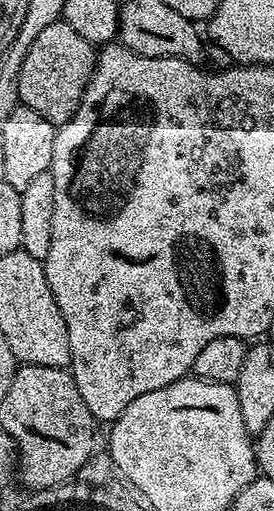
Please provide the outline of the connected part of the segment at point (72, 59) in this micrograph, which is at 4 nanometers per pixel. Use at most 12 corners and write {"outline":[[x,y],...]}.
{"outline":[[54,20],[29,46],[19,102],[69,122],[96,49]]}

